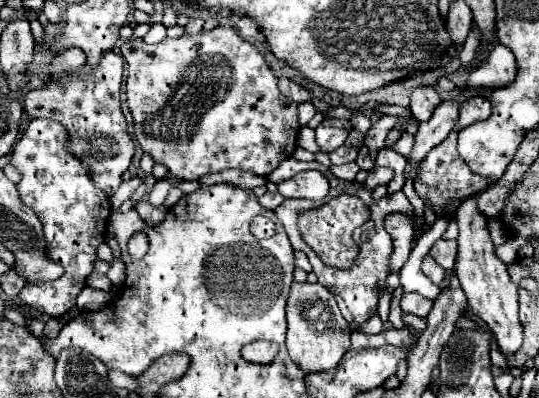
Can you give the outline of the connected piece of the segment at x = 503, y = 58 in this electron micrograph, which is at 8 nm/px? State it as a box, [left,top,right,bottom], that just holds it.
[470,44,516,90]

